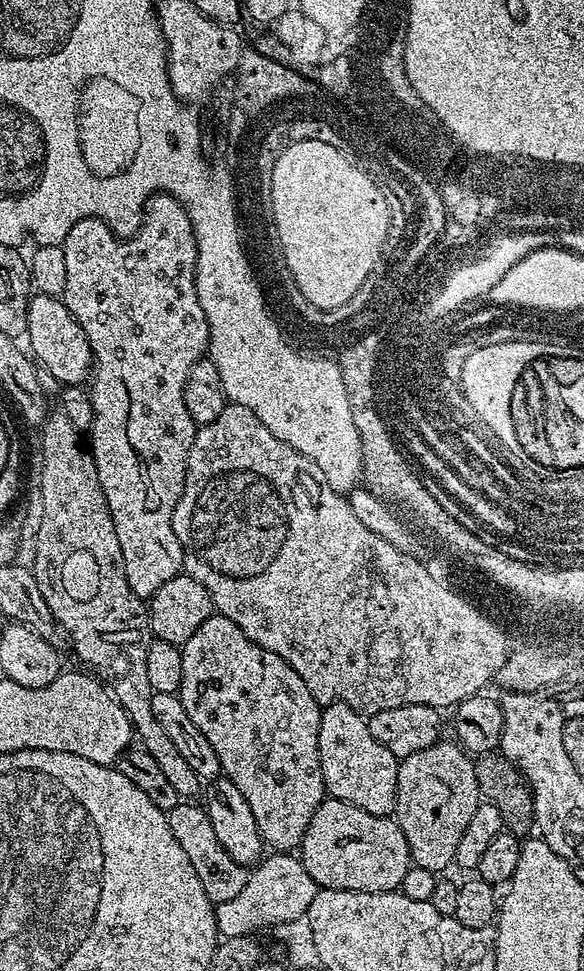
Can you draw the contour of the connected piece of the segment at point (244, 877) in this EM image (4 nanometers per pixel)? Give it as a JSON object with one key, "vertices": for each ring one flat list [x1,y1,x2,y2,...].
{"vertices":[[181,802,167,814,170,830,174,830,174,838,178,838,178,846,186,850,186,858,190,858,190,866,194,866,194,874,198,874,202,890,206,890,213,905,226,902,242,891,242,886,246,886,248,881,249,869,234,862,234,858,230,858,226,850,222,850,222,842,218,842,218,837,214,835,214,826,210,826,210,818,203,807,196,802]]}

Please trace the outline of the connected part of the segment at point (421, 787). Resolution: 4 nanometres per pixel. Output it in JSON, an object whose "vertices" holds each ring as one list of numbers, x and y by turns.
{"vertices":[[441,738,434,746,426,746,426,750,418,750,418,754,410,754,399,761,398,782,396,783,396,824,406,834,406,846,410,846,412,863,418,867,440,874,446,866,456,859,458,842,466,825,470,822,474,810,482,803,478,774,474,774,474,760,459,744,451,739]]}

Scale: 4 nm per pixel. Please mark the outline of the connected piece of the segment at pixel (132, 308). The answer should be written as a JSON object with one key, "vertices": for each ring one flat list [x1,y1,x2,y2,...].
{"vertices":[[157,194,144,207,144,220,140,229,134,235,121,238,108,228,106,222,95,220,93,216,79,220,70,234,66,234,62,245,66,254,66,290,62,297,64,304,74,314,78,326,86,334,86,342,90,342,92,351,92,370,90,373,90,395,94,406,94,418,90,429,90,451,94,458,94,466,98,470,98,482,102,482,102,494,106,498,106,506,110,510,110,518,114,518,114,534,118,534,118,546,122,546,122,562,126,570,126,582,130,582,130,590,138,594,138,598,147,601,161,586,166,586,170,578,181,575,184,566,184,547,178,542,177,525,173,523,173,512,176,509,178,498,184,489,184,479,188,469,188,451,196,437,194,418,186,410,186,401,183,398,183,388,191,367,199,360,205,359,208,351,208,323,206,314,202,314,202,302,198,302,196,289,196,239,190,218,186,214,183,204,173,196]]}

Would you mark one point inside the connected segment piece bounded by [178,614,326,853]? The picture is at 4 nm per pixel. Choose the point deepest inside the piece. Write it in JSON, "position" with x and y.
{"position":[251,706]}

